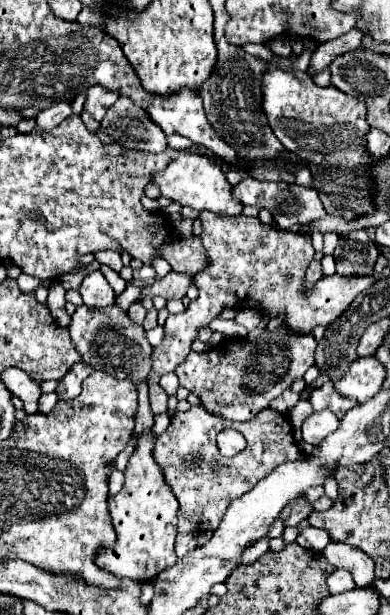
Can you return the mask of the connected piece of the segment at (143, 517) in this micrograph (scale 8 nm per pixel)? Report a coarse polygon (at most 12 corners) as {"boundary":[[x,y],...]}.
{"boundary":[[139,436],[109,498],[115,544],[95,554],[149,582],[177,562],[177,504]]}

